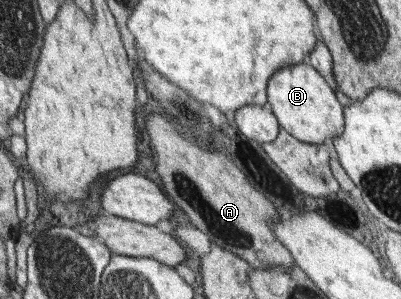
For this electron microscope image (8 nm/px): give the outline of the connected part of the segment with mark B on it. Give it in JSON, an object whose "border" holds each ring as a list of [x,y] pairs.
{"border":[[[307,61],[280,68],[272,74],[266,95],[280,128],[301,142],[323,145],[344,130],[344,107],[337,101],[335,90]]]}

